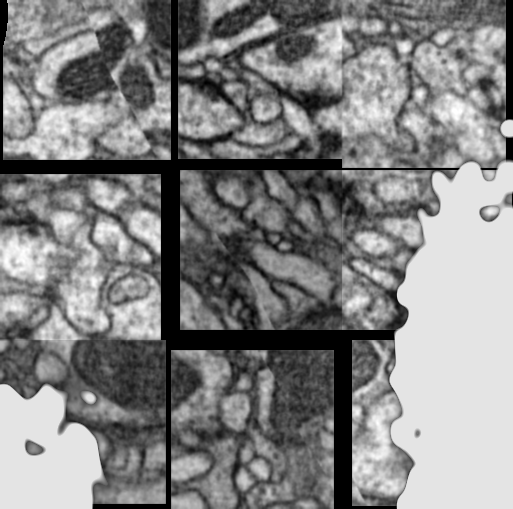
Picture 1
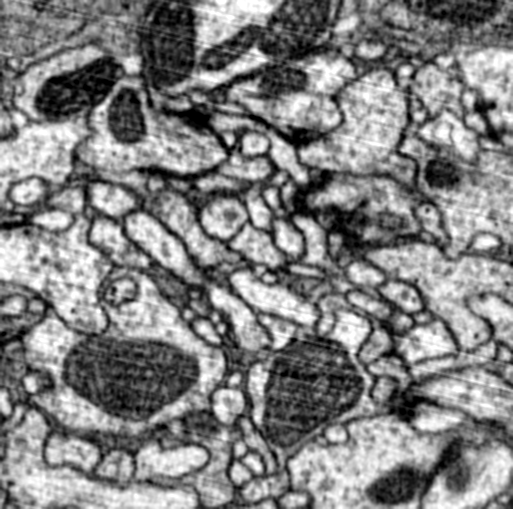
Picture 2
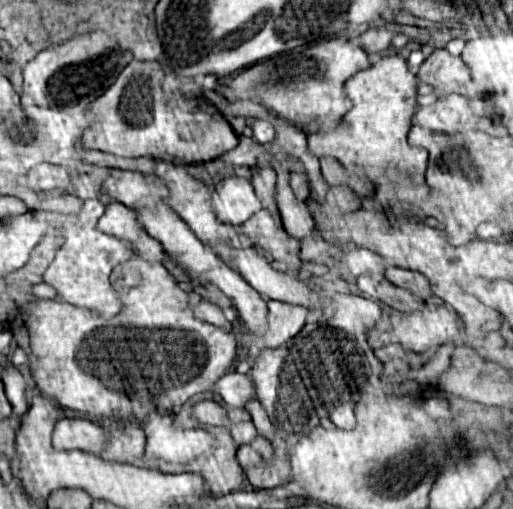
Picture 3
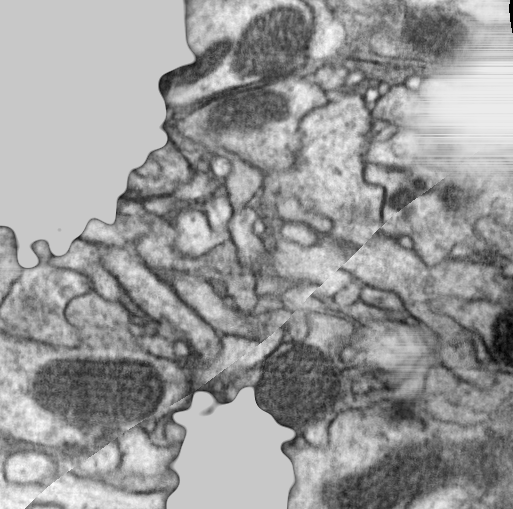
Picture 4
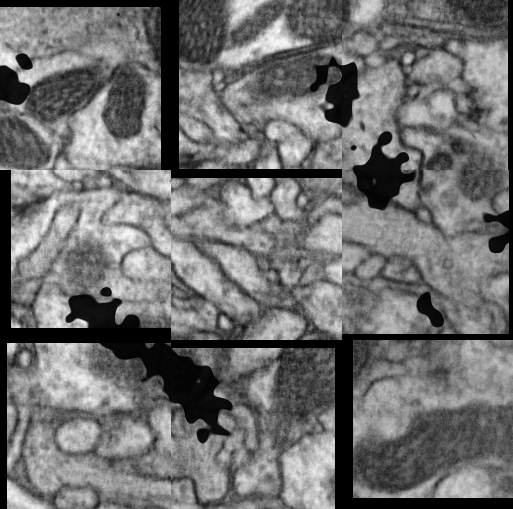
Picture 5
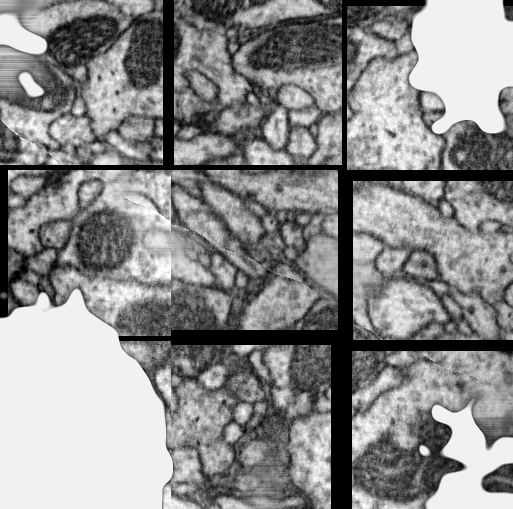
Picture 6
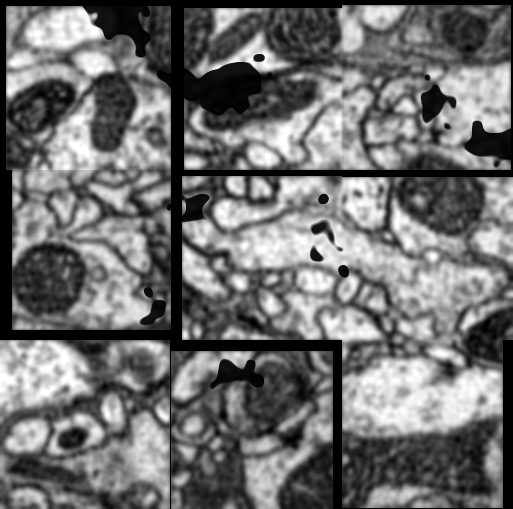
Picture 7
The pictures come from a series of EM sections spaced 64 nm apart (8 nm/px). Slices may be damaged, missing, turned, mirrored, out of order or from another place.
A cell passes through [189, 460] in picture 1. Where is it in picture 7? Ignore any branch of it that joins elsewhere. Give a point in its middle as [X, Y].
[112, 407]

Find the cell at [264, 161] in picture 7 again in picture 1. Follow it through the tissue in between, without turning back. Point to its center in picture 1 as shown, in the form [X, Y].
[265, 108]

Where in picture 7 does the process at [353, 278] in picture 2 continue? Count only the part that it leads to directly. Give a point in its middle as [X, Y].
[313, 281]

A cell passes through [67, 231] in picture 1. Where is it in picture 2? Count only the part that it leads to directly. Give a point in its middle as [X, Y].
[57, 222]

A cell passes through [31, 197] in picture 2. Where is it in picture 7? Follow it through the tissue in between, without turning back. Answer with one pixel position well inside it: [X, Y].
[46, 178]

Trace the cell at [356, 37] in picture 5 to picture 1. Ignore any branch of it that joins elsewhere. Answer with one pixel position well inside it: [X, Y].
[370, 26]

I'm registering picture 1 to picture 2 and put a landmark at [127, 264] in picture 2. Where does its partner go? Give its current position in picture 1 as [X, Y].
[130, 262]

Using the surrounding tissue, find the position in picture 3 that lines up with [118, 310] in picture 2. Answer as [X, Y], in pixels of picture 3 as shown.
[128, 296]

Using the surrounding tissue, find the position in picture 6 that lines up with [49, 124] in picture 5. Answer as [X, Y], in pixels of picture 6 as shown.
[69, 67]

